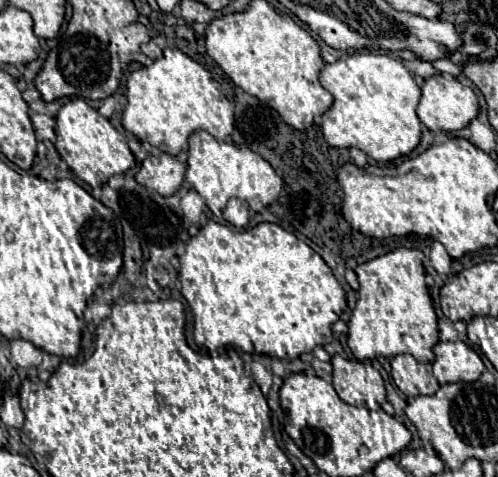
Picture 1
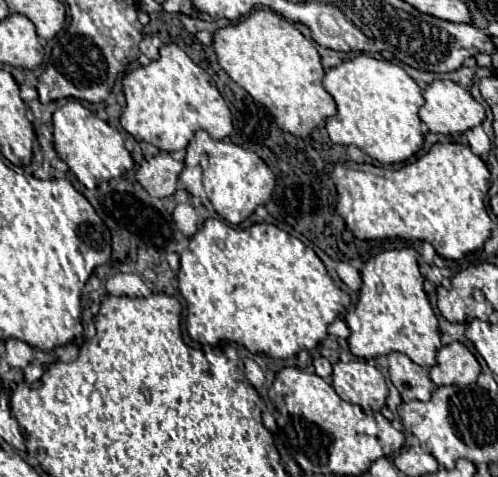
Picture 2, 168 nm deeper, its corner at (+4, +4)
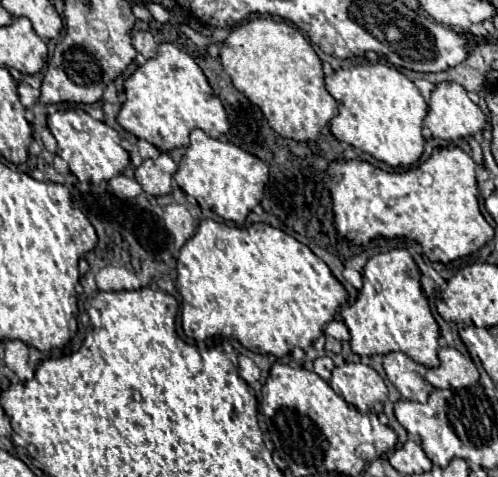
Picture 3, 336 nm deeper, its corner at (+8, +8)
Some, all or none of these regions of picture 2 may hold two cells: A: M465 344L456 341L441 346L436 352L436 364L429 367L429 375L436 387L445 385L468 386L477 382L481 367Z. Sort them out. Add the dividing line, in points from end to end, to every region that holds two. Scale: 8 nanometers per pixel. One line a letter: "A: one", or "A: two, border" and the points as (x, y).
A: one

